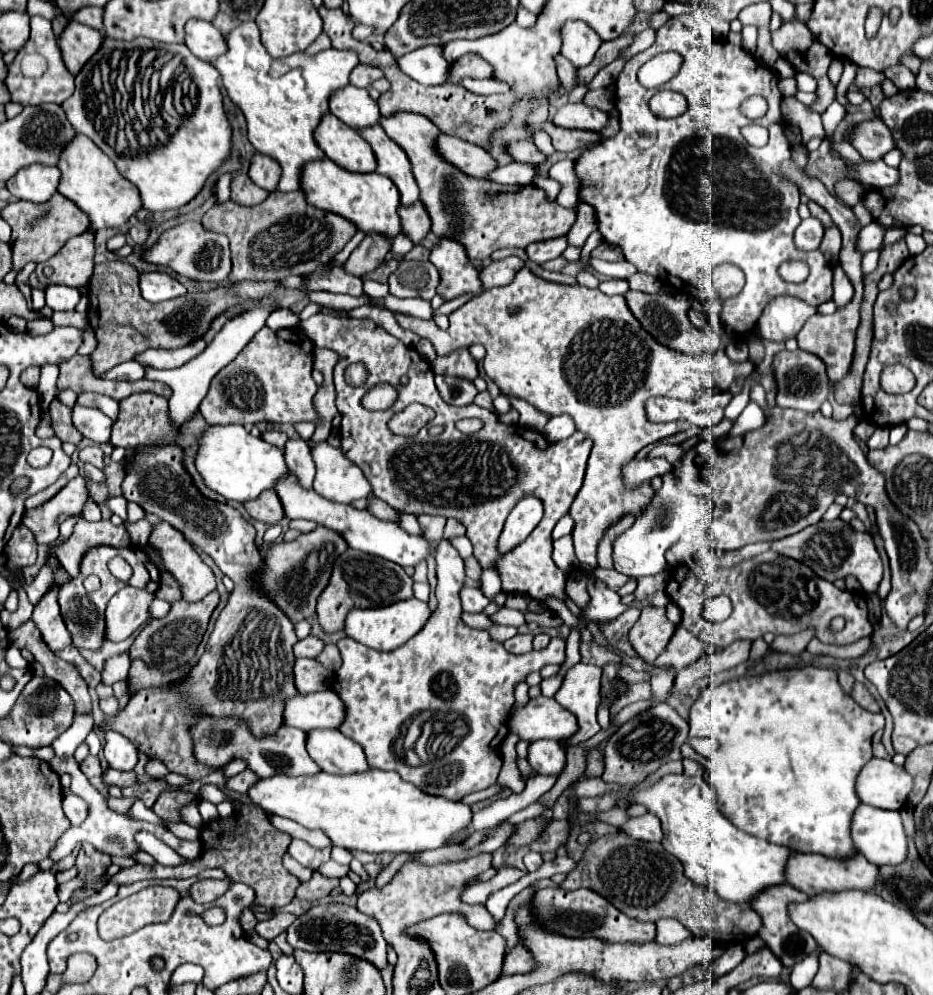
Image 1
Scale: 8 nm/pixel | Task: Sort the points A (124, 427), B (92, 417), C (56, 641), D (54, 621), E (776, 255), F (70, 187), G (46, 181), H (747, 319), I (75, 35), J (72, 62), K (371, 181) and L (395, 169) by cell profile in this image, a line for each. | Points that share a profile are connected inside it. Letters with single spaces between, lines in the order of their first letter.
A
B
C D
E H
F
G
I J
K
L

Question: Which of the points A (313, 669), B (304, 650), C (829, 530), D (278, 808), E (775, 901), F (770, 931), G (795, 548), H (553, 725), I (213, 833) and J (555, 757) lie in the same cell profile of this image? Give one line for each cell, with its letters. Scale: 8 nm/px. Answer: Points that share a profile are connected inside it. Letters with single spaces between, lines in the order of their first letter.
A
B
C G
D
E F
H
I
J

